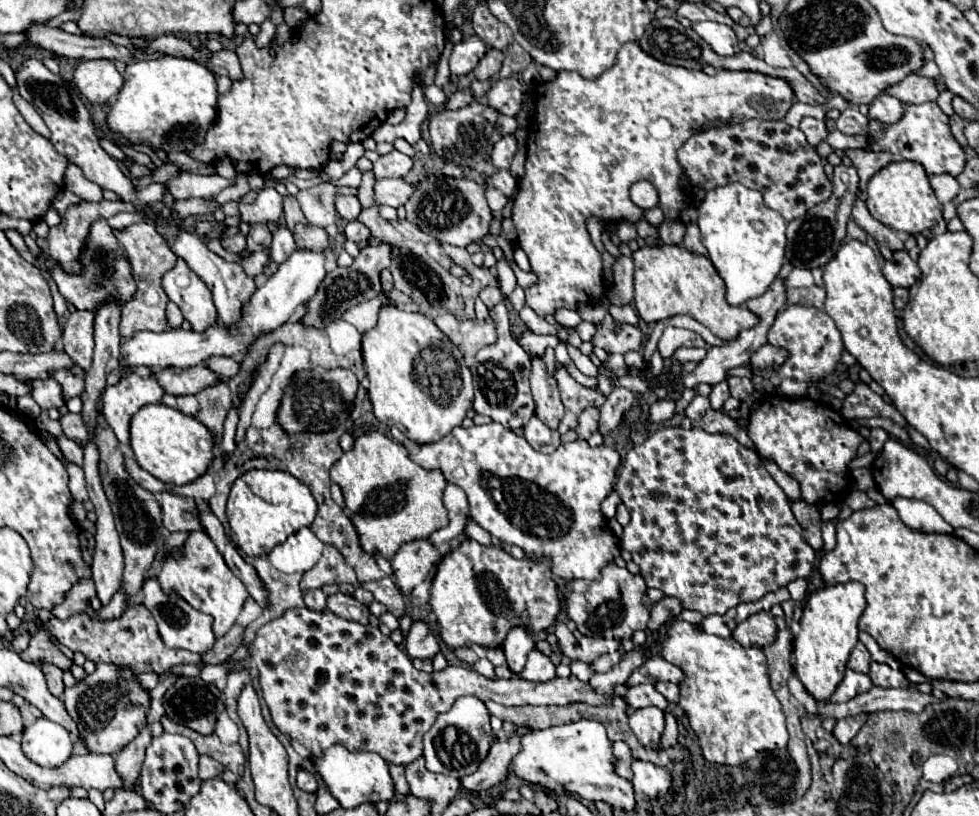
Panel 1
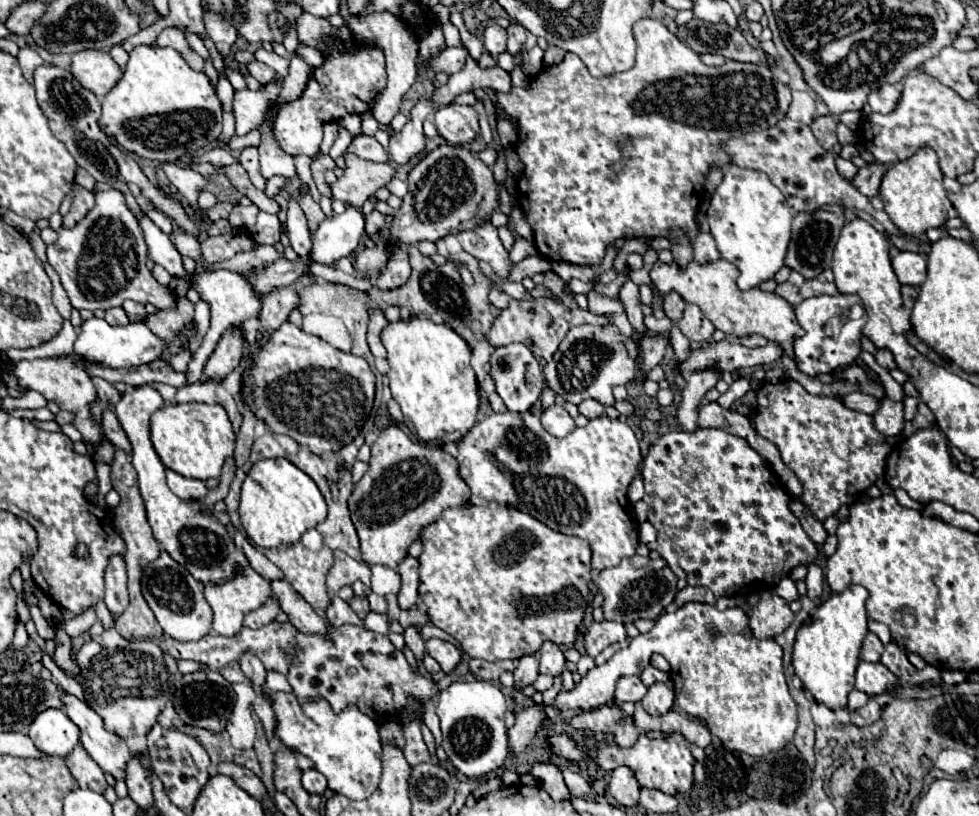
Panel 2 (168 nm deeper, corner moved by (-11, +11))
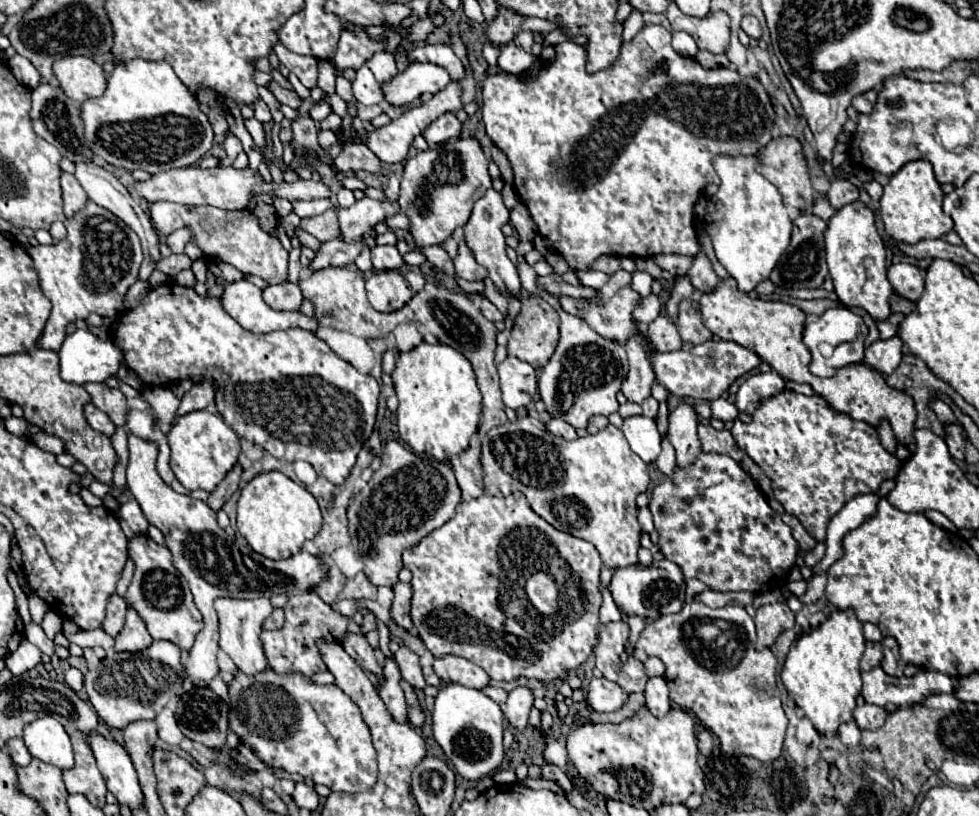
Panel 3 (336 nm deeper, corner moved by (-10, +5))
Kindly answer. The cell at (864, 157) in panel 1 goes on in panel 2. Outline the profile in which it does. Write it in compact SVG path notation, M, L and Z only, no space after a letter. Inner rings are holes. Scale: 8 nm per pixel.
M880 162L868 164L868 166L860 168L858 174L850 182L852 182L852 186L860 194L872 198L872 196L878 196L878 188L880 188L880 182L882 182L884 172L886 172L886 166L884 164L880 164Z

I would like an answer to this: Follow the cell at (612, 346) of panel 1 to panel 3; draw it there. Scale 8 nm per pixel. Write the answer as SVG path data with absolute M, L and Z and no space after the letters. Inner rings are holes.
M663 314L647 326L647 340L651 342L653 352L673 352L673 350L681 350L683 346L683 340L679 338L673 320Z

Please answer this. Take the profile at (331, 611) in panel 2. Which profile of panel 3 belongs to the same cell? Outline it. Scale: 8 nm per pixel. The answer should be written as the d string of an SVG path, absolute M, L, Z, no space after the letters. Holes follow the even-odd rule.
M345 632L345 636L339 640L341 646L345 648L345 652L355 658L355 662L359 662L359 666L363 666L363 670L375 674L375 676L381 676L381 666L377 664L375 660L375 654L373 654L373 648L369 646L365 634L351 634L351 632Z

